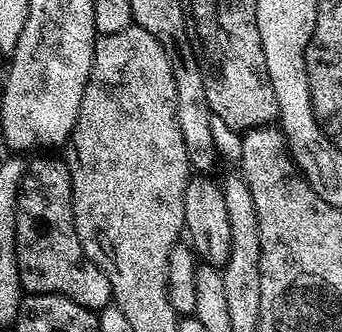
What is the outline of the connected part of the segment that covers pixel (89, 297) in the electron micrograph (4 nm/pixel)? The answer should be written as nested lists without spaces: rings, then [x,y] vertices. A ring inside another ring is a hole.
[[[65,158],[29,160],[16,205],[16,261],[23,292],[32,295],[63,295],[92,312],[98,313],[111,306],[114,294],[108,277],[84,253],[74,224],[72,181]]]

